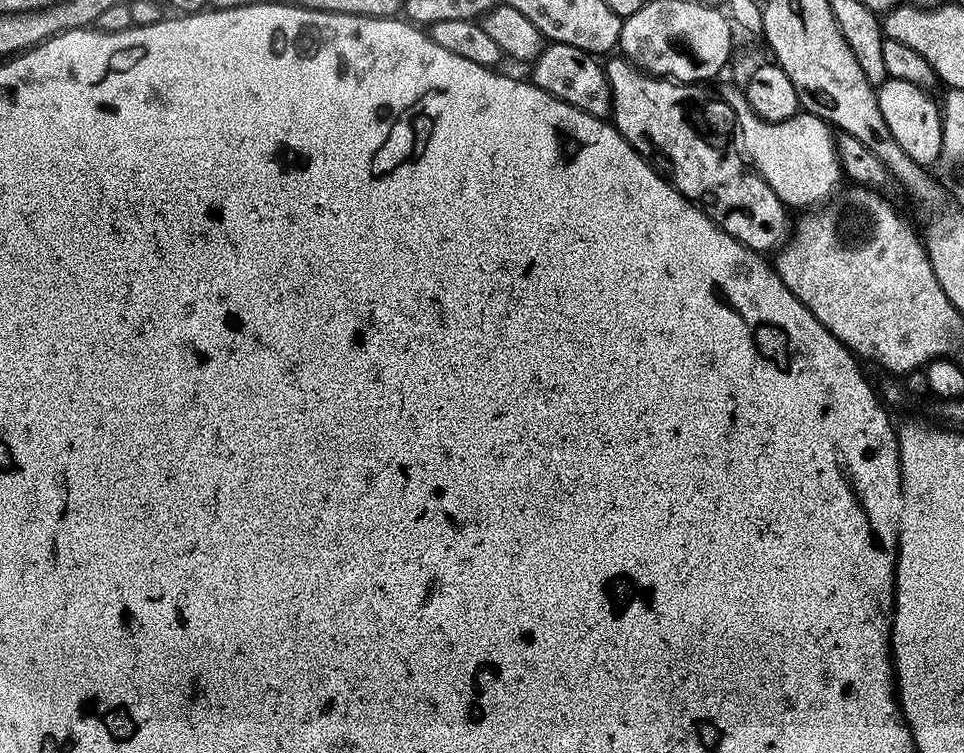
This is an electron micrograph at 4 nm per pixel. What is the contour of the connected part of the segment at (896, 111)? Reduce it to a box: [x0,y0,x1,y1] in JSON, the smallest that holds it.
[876,79,944,166]

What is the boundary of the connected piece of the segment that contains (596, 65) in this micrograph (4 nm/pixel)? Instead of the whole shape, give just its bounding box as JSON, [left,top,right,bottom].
[530,42,612,120]

